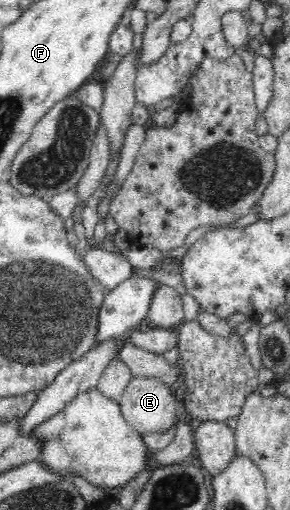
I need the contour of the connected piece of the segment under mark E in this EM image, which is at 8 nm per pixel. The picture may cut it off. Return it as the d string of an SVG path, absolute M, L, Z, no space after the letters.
M150 376L133 377L124 389L118 404L123 417L140 432L159 433L169 431L180 420L180 406L175 398L174 388Z

